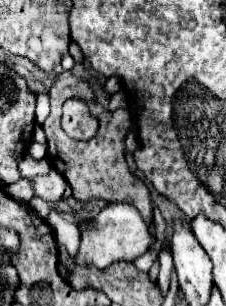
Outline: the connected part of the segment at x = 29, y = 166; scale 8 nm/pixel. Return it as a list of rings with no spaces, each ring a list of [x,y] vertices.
[[[29,154],[21,156],[21,160],[17,162],[17,166],[19,166],[21,176],[27,176],[27,178],[33,178],[33,176],[39,176],[39,174],[47,174],[51,170],[49,160],[45,160],[45,158],[43,160],[35,160]]]

